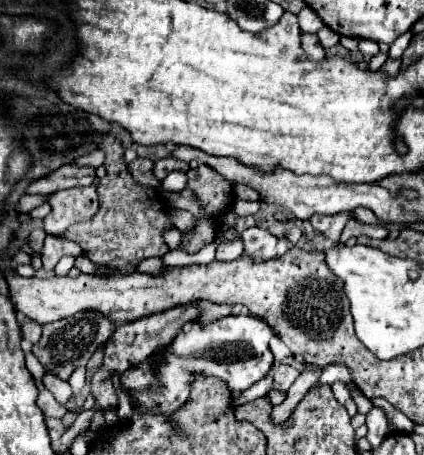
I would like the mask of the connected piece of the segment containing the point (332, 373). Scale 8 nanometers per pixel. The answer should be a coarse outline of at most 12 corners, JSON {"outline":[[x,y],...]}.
{"outline":[[341,364],[324,368],[318,382],[342,382],[350,392],[358,390],[350,370]]}

